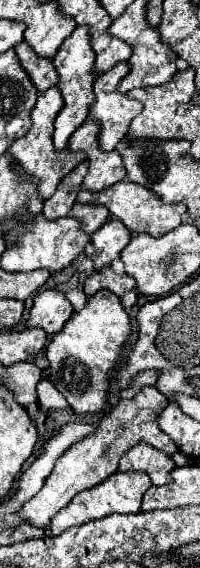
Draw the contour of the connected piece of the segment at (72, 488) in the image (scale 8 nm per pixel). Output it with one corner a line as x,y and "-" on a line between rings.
145,386
131,400
119,400
117,406
113,406
109,414
101,418
101,422
97,424
97,430
91,436
73,444
55,462
53,472
45,480
45,486
33,500
29,500
29,504
25,504
25,508
21,510
21,516
25,516
25,520
37,528
47,528
51,516
55,516
61,508
65,508
73,500
73,496
77,496
81,490
97,486
113,472
117,472
119,458
139,442
151,444
153,448
169,456
175,454
177,446
173,444
173,440
157,428
157,416
161,408
165,408
165,396
155,386

